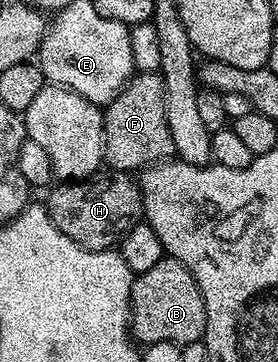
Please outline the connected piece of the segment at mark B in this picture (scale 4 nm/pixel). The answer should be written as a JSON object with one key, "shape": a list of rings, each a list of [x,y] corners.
{"shape":[[[165,255],[164,259],[158,262],[158,266],[139,273],[133,279],[130,306],[130,332],[141,345],[170,342],[183,346],[204,338],[206,306],[198,290],[198,282],[194,274],[190,274],[186,266],[182,266],[182,262],[170,255]]]}

